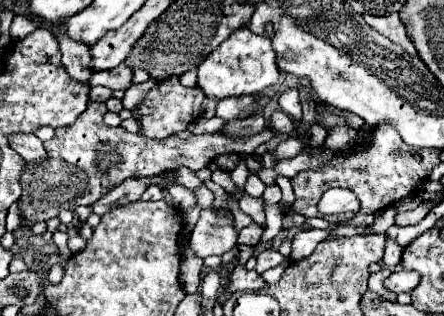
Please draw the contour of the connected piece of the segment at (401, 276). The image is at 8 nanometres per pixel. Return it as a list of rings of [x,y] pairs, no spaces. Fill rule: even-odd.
[[[394,270],[386,280],[384,280],[384,288],[390,292],[410,292],[418,286],[420,282],[420,274],[418,272],[406,272],[406,270]]]

